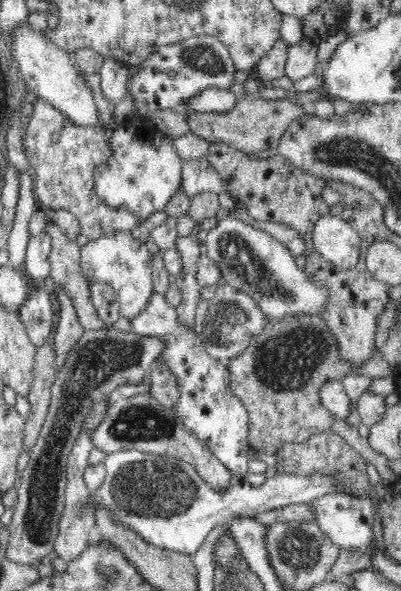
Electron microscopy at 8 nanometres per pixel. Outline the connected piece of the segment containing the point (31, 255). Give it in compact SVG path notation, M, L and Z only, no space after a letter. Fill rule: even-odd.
M47 231L31 235L25 252L27 272L33 279L48 283L50 274L49 256L51 254L51 236Z

